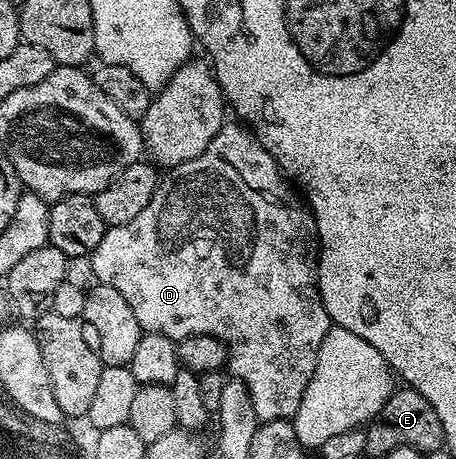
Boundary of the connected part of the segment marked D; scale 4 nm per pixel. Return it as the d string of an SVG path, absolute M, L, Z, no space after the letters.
M223 124L216 139L212 139L212 143L208 143L208 147L200 155L196 155L196 159L177 165L159 180L152 199L148 199L148 207L144 207L144 211L140 211L140 215L136 215L132 223L109 226L104 239L100 239L100 247L96 247L96 251L90 254L88 264L101 284L116 287L116 291L124 295L143 333L159 333L172 338L175 342L188 335L212 335L223 341L226 344L229 376L235 381L242 381L244 387L248 387L248 395L252 395L252 407L256 407L259 422L289 421L296 415L304 399L304 391L316 371L320 343L328 330L332 328L328 311L324 311L324 303L318 294L318 250L320 248L318 228L310 229L314 214L312 212L309 217L306 217L306 214L311 211L309 208L302 213L306 205L303 205L301 209L298 209L300 205L294 205L294 200L299 197L299 194L292 188L291 182L279 169L269 151L259 143L258 138L245 124L230 124Z

